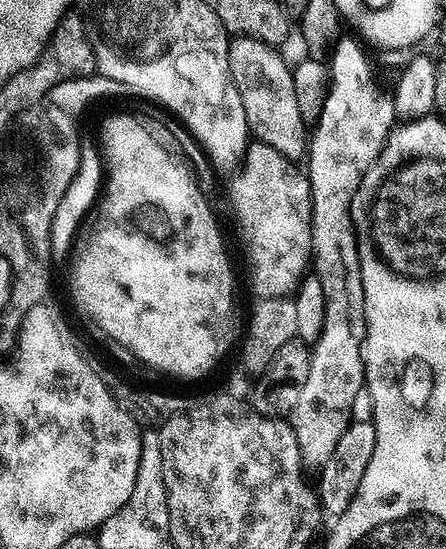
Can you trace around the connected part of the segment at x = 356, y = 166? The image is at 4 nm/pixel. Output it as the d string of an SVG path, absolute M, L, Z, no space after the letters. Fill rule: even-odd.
M338 39L331 48L333 61L327 64L327 91L325 99L316 113L317 125L312 125L307 140L307 175L309 177L309 230L313 250L311 268L319 278L325 291L325 317L321 333L311 344L311 374L299 393L299 402L289 411L289 424L295 430L295 440L299 442L301 459L306 462L324 462L339 443L343 430L351 422L355 394L365 387L365 367L361 357L361 344L365 341L365 299L363 298L363 278L359 274L357 240L353 237L353 223L349 217L349 203L361 181L361 174L371 166L371 162L381 152L385 139L395 127L398 119L397 108L392 95L377 85L373 68L365 57L365 52L353 40Z

